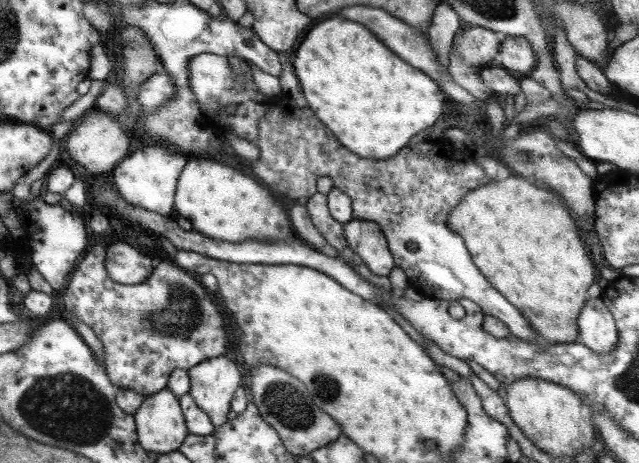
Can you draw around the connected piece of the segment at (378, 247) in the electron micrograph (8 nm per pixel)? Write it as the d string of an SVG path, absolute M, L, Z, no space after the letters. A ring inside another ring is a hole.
M351 219L342 224L348 247L373 274L387 276L395 266L385 235L376 223Z

